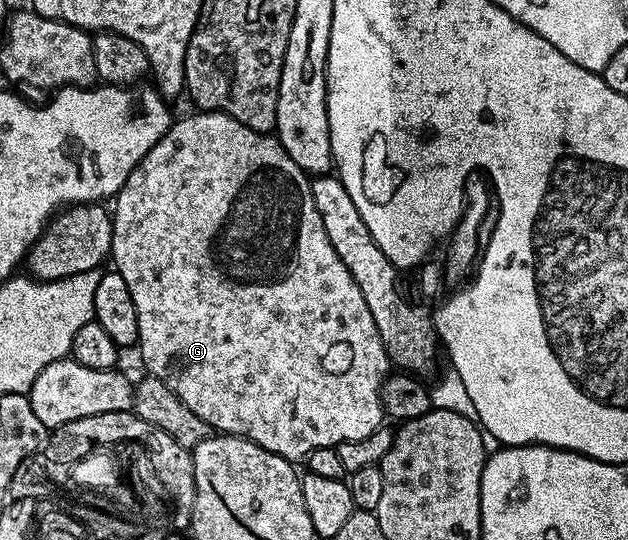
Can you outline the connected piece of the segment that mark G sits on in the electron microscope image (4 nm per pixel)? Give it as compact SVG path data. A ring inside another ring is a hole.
M199 111L194 115L198 116L186 116L183 120L175 119L171 123L170 129L164 134L164 138L160 138L160 142L156 142L156 146L152 146L152 150L148 150L148 154L144 154L144 158L132 170L132 174L128 174L128 182L124 182L124 186L112 200L112 204L114 204L114 208L112 207L114 229L112 230L112 246L110 247L110 256L112 261L114 260L112 268L113 271L120 274L120 278L124 278L124 282L132 294L132 302L136 302L136 318L138 319L136 352L142 355L142 360L146 363L145 371L151 376L160 378L160 382L164 382L164 386L168 386L172 390L172 394L176 394L176 398L180 398L180 402L184 402L184 406L188 406L188 410L192 410L192 414L204 418L204 422L208 422L208 426L215 433L242 436L245 440L251 440L256 446L260 446L277 456L282 456L291 462L301 461L309 456L312 450L337 448L344 442L368 438L368 434L372 434L372 430L383 427L384 424L380 390L382 383L392 372L390 355L386 353L386 347L380 338L380 330L376 330L376 318L372 318L372 310L368 310L368 302L364 302L364 294L360 290L360 286L356 286L356 278L352 278L348 266L344 266L344 262L338 257L336 250L332 250L332 242L328 242L324 222L320 218L320 214L316 214L316 202L312 202L311 177L302 172L300 166L296 166L296 162L292 162L292 158L288 158L288 154L282 143L279 142L277 135L252 130L248 126L236 122L236 118L232 118L223 112Z

